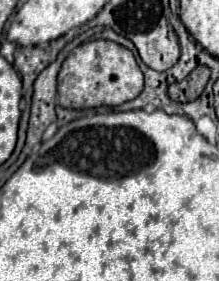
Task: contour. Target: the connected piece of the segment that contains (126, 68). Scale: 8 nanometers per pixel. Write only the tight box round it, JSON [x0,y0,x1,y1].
[58,40,144,108]

